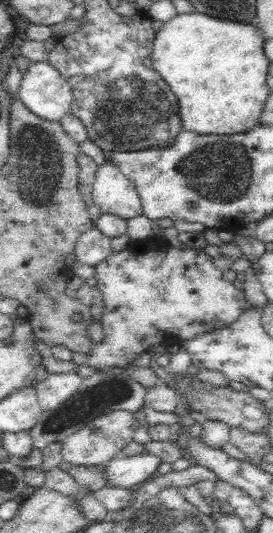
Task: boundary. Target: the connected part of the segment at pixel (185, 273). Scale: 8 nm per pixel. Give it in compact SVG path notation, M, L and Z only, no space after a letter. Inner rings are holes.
M149 236L112 254L95 266L96 286L102 292L104 309L101 325L105 340L95 343L92 351L81 358L95 370L118 370L123 364L132 362L137 354L148 352L153 346L173 345L192 340L199 334L230 326L252 305L245 297L244 289L237 289L223 277L213 258L203 249L171 247L161 236Z

